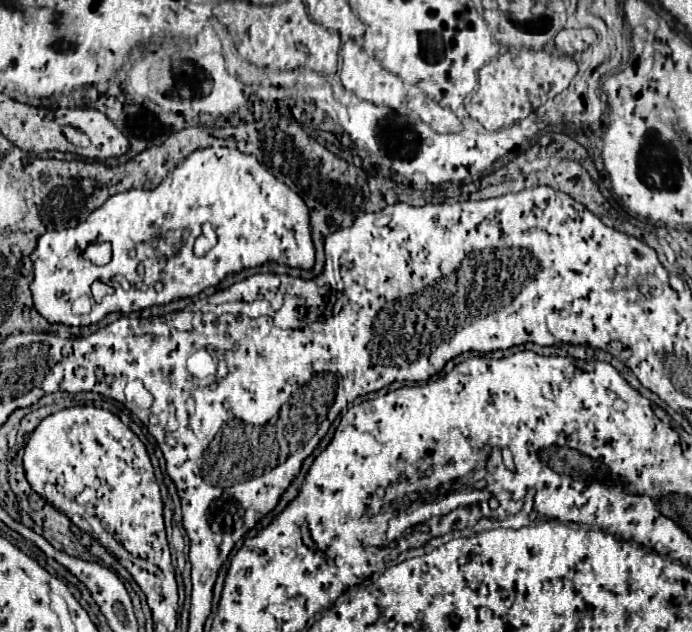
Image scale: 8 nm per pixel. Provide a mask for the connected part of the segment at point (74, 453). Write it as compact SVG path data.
M74 406L74 408L66 408L66 410L60 410L60 412L52 414L52 416L44 418L44 420L38 424L38 428L32 432L32 436L30 436L28 444L26 444L26 450L24 450L24 472L26 472L26 480L30 482L32 490L34 490L36 494L40 494L42 498L44 498L44 484L54 486L58 494L62 494L64 498L74 500L74 502L78 502L80 506L84 506L90 516L100 518L102 526L104 526L134 558L138 556L138 558L142 560L142 556L150 556L150 552L156 552L156 548L168 548L168 542L166 542L166 546L162 546L162 544L164 544L162 540L166 540L164 518L162 518L162 508L164 508L164 506L162 506L162 498L160 498L160 488L158 488L156 478L154 478L154 472L152 472L150 458L148 458L148 454L146 454L146 446L144 446L144 444L140 442L140 438L138 438L126 424L122 424L122 420L120 420L118 416L114 416L112 412L102 410L102 408L94 408L94 406Z

